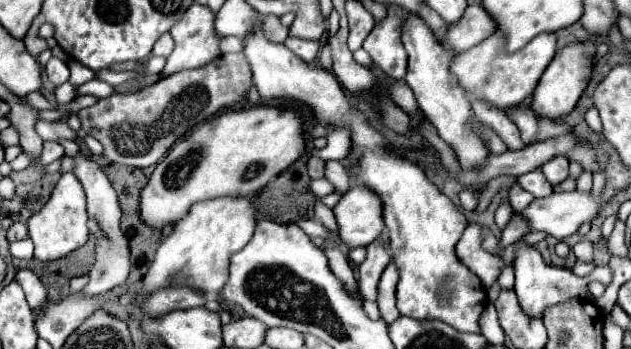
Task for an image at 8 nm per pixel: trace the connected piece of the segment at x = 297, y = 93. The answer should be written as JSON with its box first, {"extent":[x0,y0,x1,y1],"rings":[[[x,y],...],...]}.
{"extent":[243,17,487,333],"rings":[[[257,17],[257,23],[253,31],[243,37],[243,53],[251,65],[253,71],[253,83],[265,103],[269,101],[297,101],[309,109],[315,111],[315,117],[323,123],[329,123],[335,129],[347,127],[351,131],[353,139],[353,151],[351,151],[351,161],[347,165],[349,177],[355,185],[367,185],[373,189],[385,207],[385,227],[389,229],[389,239],[391,239],[391,253],[393,253],[393,263],[399,269],[399,283],[397,283],[397,309],[401,315],[413,317],[413,319],[439,319],[453,329],[461,333],[479,333],[479,315],[487,305],[487,289],[481,285],[481,279],[467,269],[459,257],[455,255],[455,245],[461,239],[465,227],[469,225],[467,217],[463,215],[461,209],[457,209],[451,199],[447,199],[423,173],[421,167],[417,167],[409,159],[399,159],[399,155],[389,149],[385,139],[365,121],[365,117],[351,107],[349,99],[345,97],[343,89],[339,87],[335,75],[323,67],[309,65],[297,55],[293,55],[285,45],[273,43],[265,37],[261,23],[261,17]]]}

